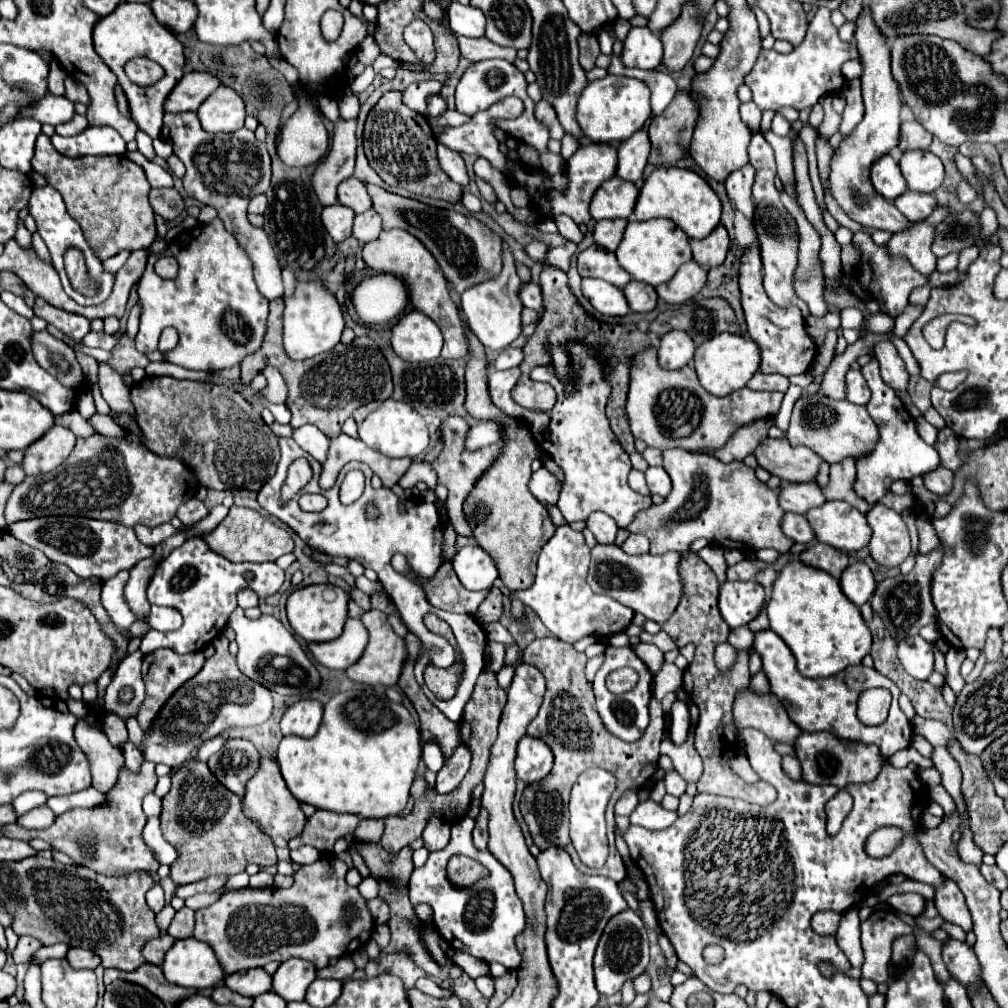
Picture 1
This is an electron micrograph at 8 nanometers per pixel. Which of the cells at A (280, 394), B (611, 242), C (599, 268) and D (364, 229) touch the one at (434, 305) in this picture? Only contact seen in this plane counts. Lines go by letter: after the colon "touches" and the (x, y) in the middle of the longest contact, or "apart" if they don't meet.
A: apart
B: apart
C: apart
D: touches (373, 239)

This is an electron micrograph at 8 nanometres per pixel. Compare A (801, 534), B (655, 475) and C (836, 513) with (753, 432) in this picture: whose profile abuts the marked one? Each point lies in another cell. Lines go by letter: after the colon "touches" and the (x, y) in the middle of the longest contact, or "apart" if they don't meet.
A: apart
B: apart
C: apart

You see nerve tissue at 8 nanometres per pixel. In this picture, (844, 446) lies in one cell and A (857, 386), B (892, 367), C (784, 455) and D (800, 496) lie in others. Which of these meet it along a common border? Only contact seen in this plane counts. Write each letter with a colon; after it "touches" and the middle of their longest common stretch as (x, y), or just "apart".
A: touches (853, 403)
B: apart
C: touches (805, 446)
D: apart

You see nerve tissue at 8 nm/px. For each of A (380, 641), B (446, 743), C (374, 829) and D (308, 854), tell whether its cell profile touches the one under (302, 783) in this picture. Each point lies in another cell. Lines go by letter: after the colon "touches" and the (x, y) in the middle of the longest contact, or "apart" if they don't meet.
A: touches (372, 685)
B: touches (420, 736)
C: touches (373, 817)
D: apart

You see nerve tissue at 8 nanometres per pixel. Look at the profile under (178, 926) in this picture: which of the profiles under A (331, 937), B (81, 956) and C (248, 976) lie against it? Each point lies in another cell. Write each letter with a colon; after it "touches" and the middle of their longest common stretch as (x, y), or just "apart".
A: touches (194, 923)
B: apart
C: apart

